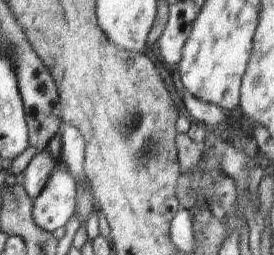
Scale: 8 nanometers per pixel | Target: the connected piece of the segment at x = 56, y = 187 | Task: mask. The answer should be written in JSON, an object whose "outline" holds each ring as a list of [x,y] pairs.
{"outline":[[[58,132],[48,143],[47,149],[56,160],[46,186],[33,200],[32,216],[34,222],[45,231],[52,232],[65,226],[75,214],[77,180],[60,164],[60,140]]]}

